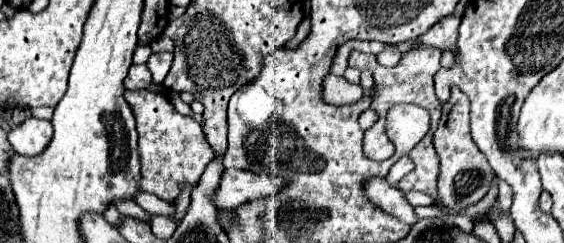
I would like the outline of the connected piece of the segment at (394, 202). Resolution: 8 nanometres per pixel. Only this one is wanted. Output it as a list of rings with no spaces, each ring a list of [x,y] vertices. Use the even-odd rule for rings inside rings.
[[[386,179],[368,181],[368,185],[364,185],[364,191],[366,191],[366,197],[374,205],[378,205],[382,211],[394,215],[408,227],[414,227],[418,223],[418,217],[414,215],[412,205],[406,201],[406,195],[400,189],[388,185]]]

